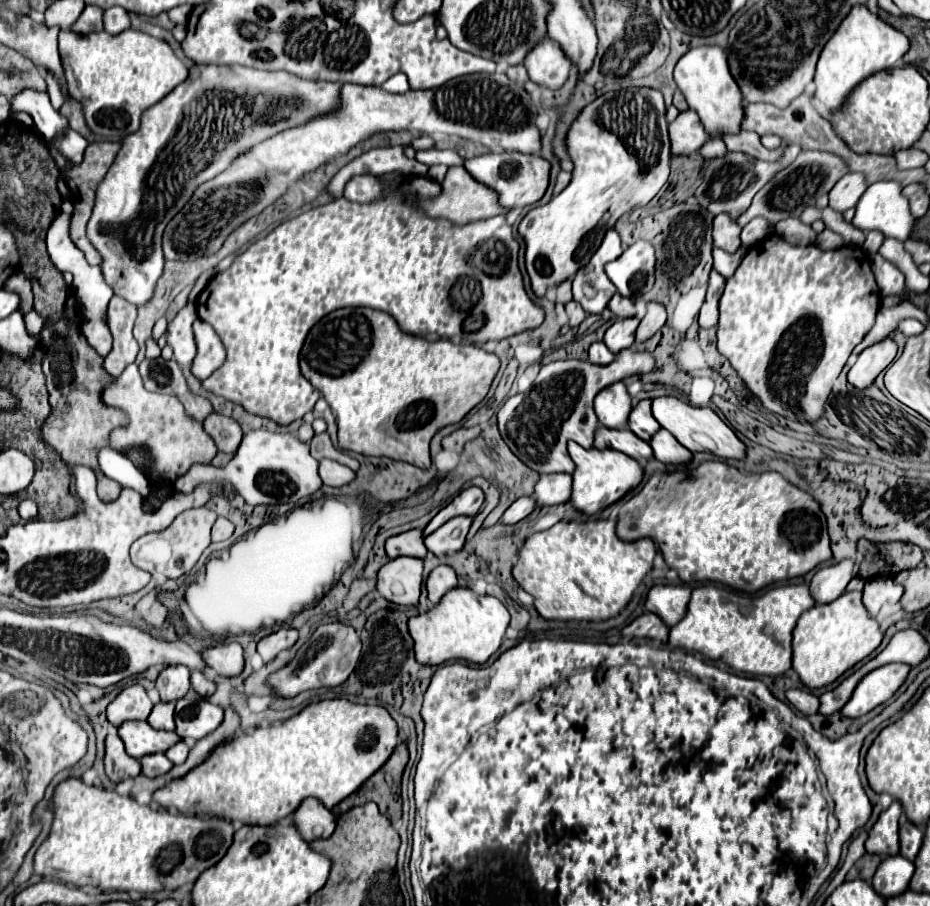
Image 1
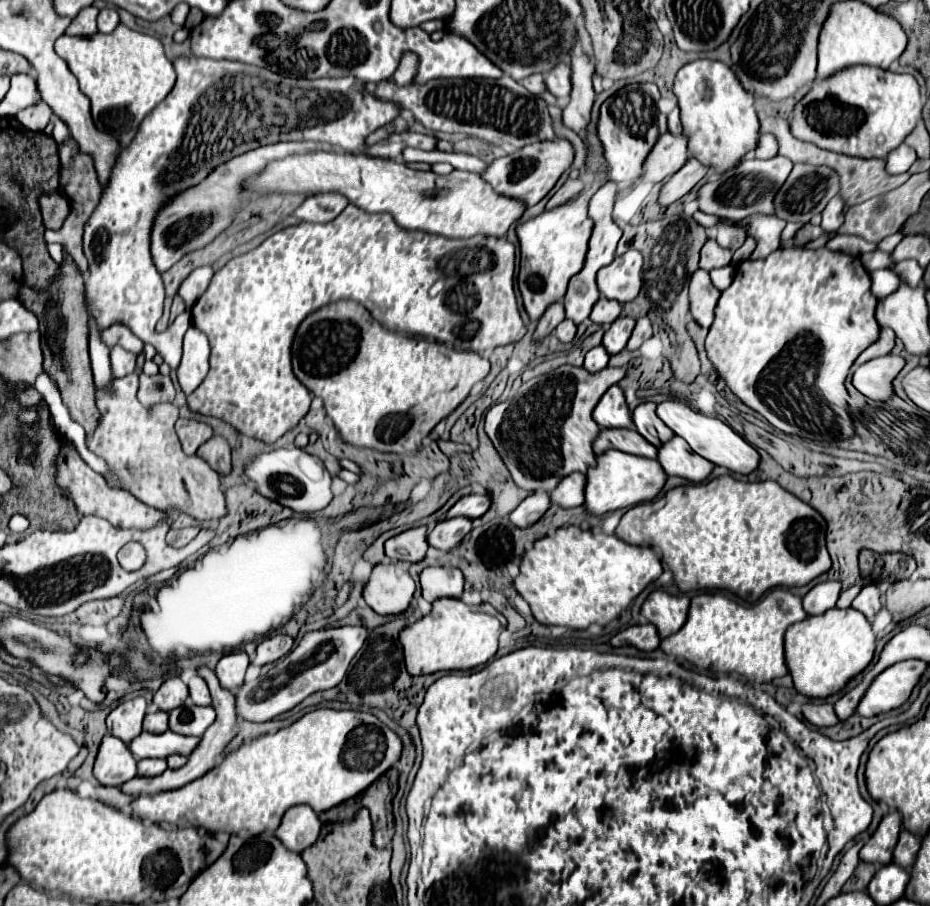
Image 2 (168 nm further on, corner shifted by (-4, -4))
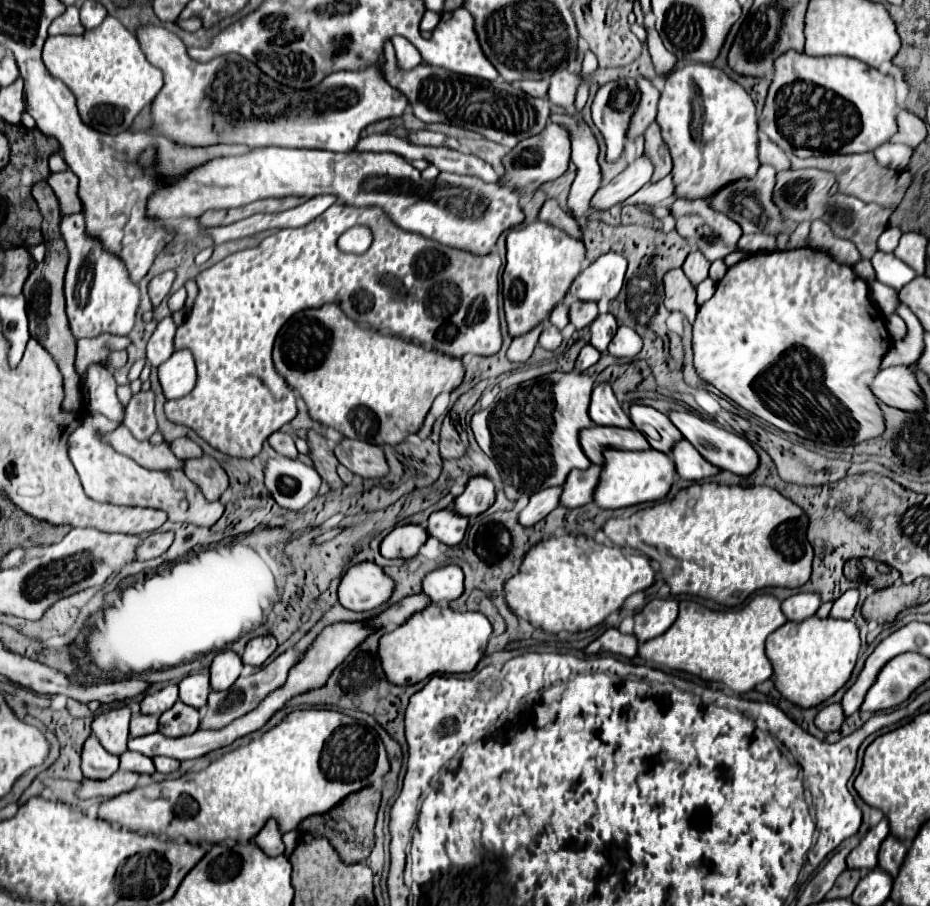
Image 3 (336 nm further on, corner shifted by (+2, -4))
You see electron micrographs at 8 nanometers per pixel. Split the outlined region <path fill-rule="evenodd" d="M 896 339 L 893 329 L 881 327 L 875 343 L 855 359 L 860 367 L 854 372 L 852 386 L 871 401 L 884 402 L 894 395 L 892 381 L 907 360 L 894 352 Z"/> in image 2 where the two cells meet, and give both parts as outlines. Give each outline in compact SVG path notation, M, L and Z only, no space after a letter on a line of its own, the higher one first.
M881 327L879 337L875 343L864 349L863 353L861 353L855 361L858 361L858 365L863 365L863 363L870 361L870 359L875 359L876 357L881 357L882 355L893 352L896 339L896 334L893 329L890 329L890 327Z
M890 352L887 355L866 361L855 370L852 386L866 398L875 402L884 402L892 398L893 380L904 368L906 357L902 353Z

